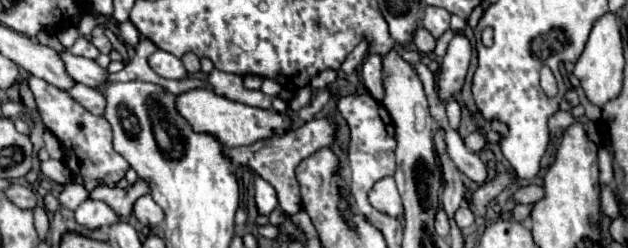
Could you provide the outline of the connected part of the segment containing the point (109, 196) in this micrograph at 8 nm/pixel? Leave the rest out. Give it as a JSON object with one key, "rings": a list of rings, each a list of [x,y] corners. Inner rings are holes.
{"rings":[[[138,180],[134,186],[122,190],[122,188],[108,188],[108,186],[98,186],[96,190],[92,190],[88,194],[90,200],[100,200],[104,204],[108,204],[112,210],[116,210],[116,214],[120,218],[128,218],[132,214],[132,206],[136,202],[136,198],[144,196],[146,192],[150,192],[148,184]]]}

